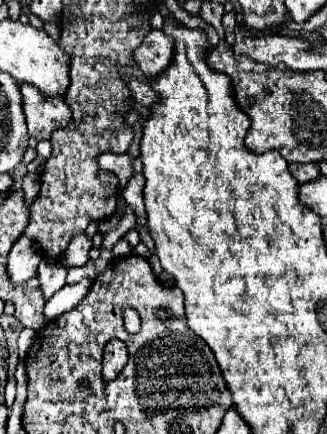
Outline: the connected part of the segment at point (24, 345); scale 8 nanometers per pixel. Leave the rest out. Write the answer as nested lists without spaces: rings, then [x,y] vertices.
[[[24,328],[18,338],[18,353],[20,358],[27,358],[28,352],[32,346],[32,342],[36,332],[30,328]]]

